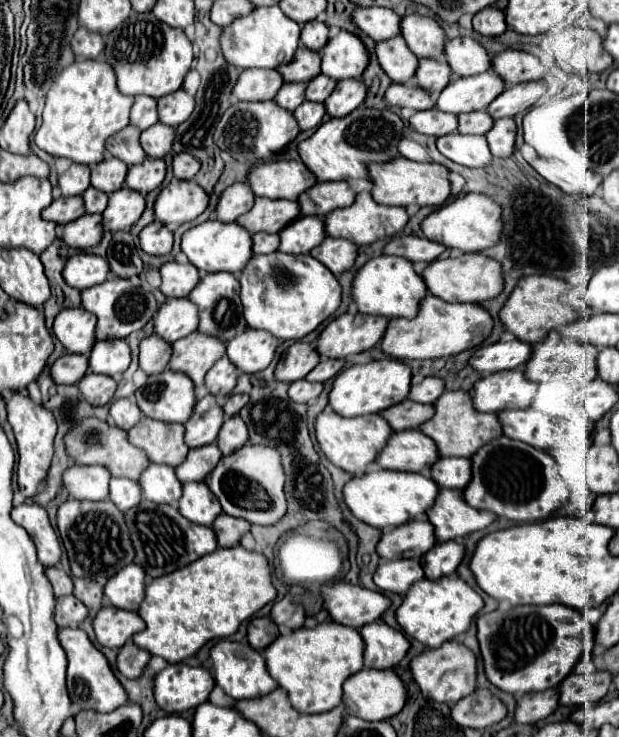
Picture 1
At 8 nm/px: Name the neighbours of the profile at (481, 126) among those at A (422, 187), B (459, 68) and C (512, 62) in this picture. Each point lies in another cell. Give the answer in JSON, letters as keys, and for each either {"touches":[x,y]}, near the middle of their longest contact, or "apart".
{"A":"apart","B":"apart","C":"apart"}

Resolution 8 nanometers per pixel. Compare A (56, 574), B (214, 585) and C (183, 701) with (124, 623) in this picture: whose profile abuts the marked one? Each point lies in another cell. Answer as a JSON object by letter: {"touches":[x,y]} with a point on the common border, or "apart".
{"A":"apart","B":{"touches":[144,624]},"C":"apart"}

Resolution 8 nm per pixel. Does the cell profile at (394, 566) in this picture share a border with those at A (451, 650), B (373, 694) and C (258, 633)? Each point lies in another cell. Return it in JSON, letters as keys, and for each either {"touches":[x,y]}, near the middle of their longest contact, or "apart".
{"A":"apart","B":"apart","C":"apart"}

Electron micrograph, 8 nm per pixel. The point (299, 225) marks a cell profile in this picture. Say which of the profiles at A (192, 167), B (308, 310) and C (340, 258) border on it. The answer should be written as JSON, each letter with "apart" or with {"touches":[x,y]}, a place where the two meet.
{"A":"apart","B":{"touches":[288,253]},"C":{"touches":[318,245]}}

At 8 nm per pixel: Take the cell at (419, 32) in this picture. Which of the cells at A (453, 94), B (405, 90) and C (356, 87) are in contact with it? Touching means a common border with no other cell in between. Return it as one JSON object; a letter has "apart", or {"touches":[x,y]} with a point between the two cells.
{"A":"apart","B":"apart","C":"apart"}

